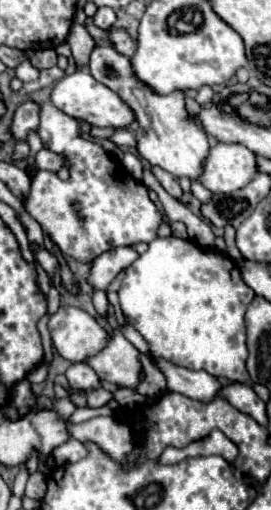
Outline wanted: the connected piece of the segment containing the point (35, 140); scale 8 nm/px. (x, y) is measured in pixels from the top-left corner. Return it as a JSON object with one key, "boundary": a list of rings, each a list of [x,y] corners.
{"boundary":[[[30,132],[27,137],[27,141],[30,145],[30,153],[27,160],[27,166],[30,167],[35,164],[35,156],[41,148],[43,148],[43,142],[37,132]]]}

